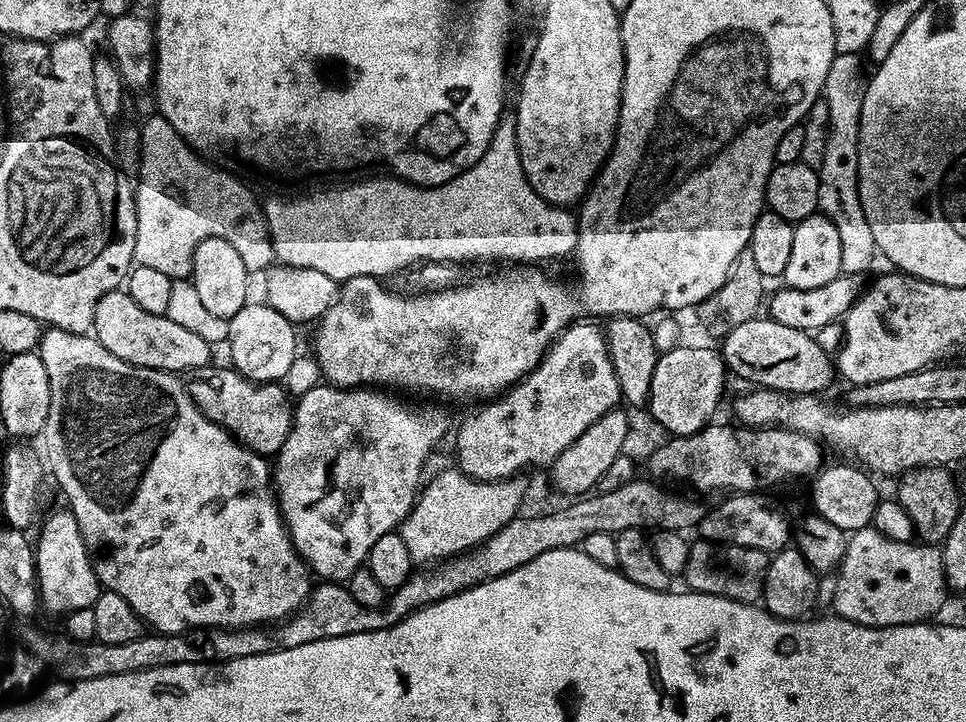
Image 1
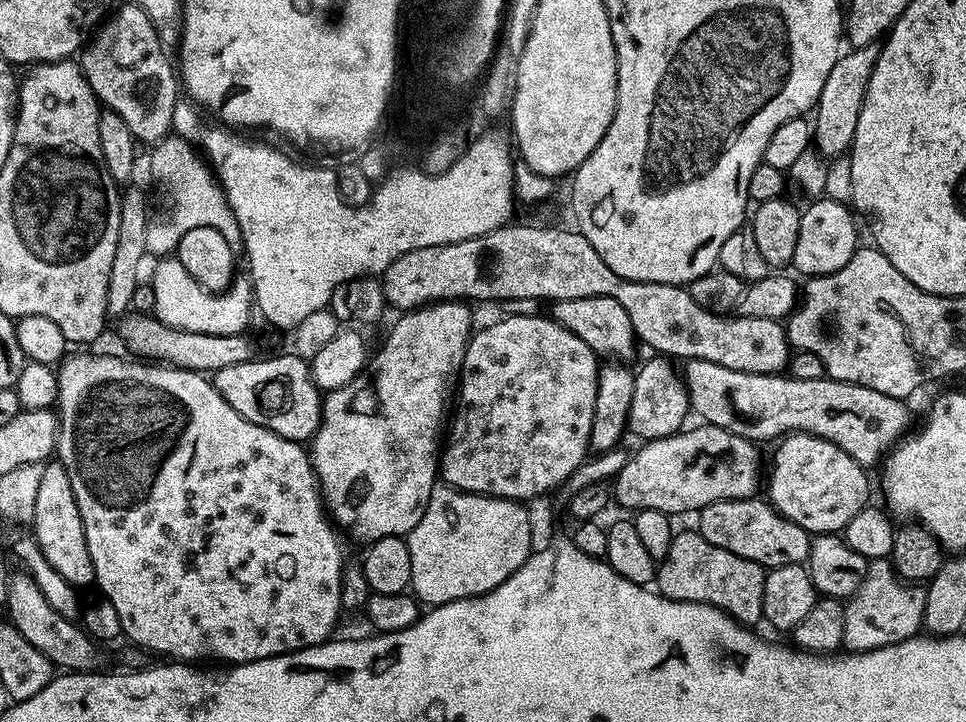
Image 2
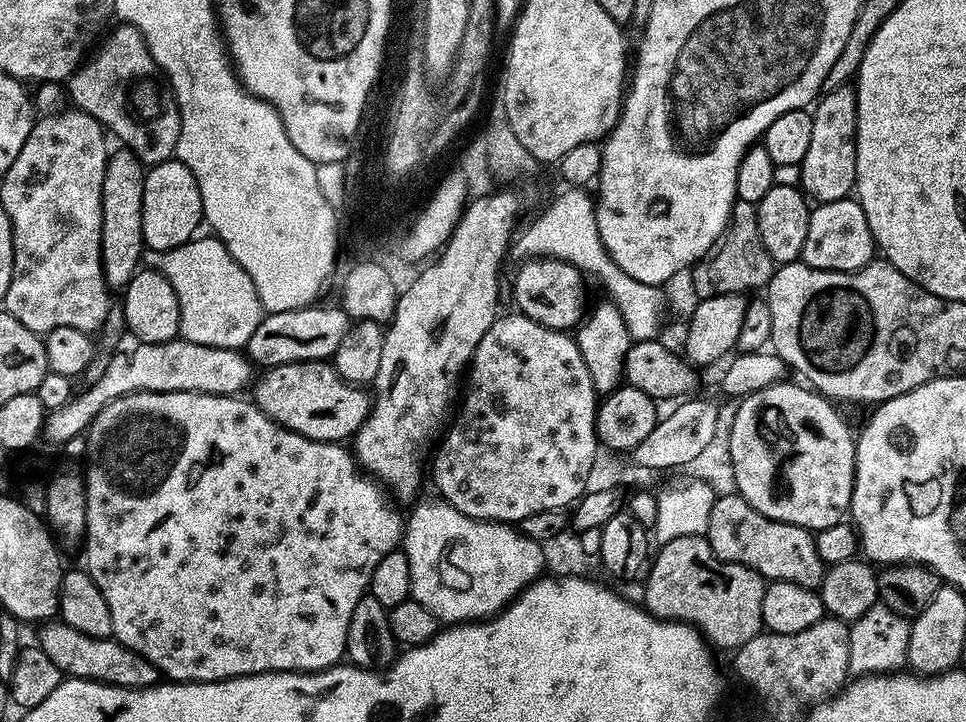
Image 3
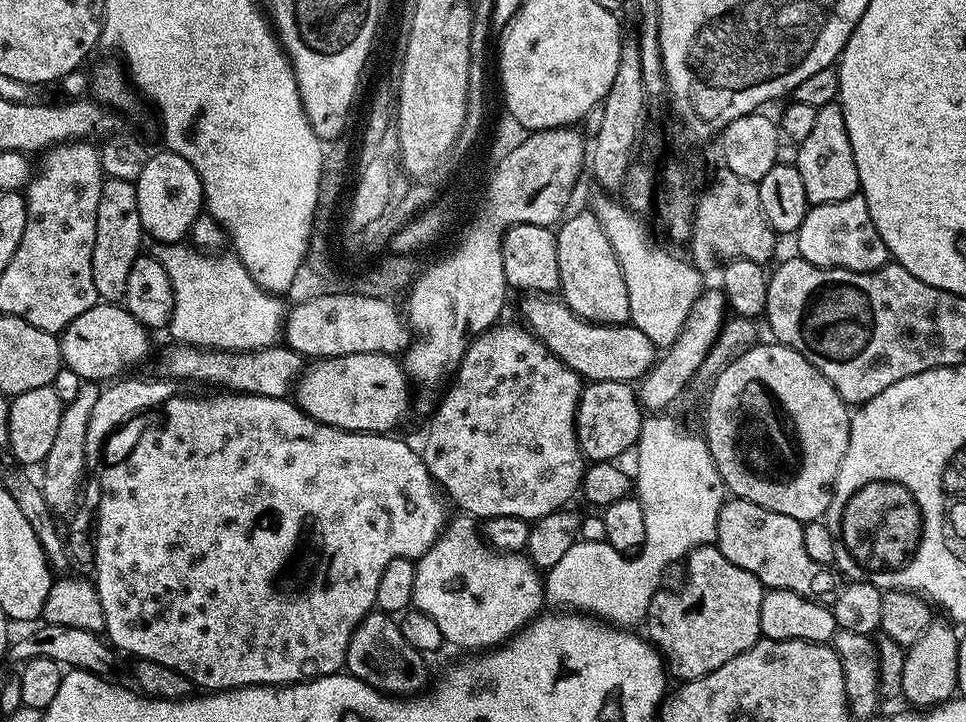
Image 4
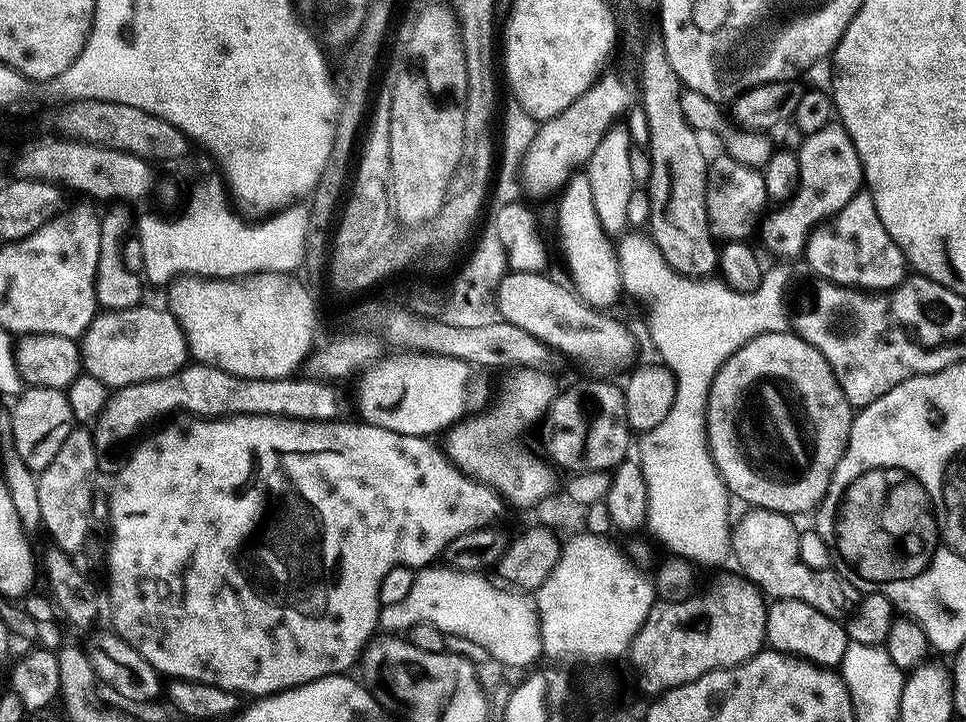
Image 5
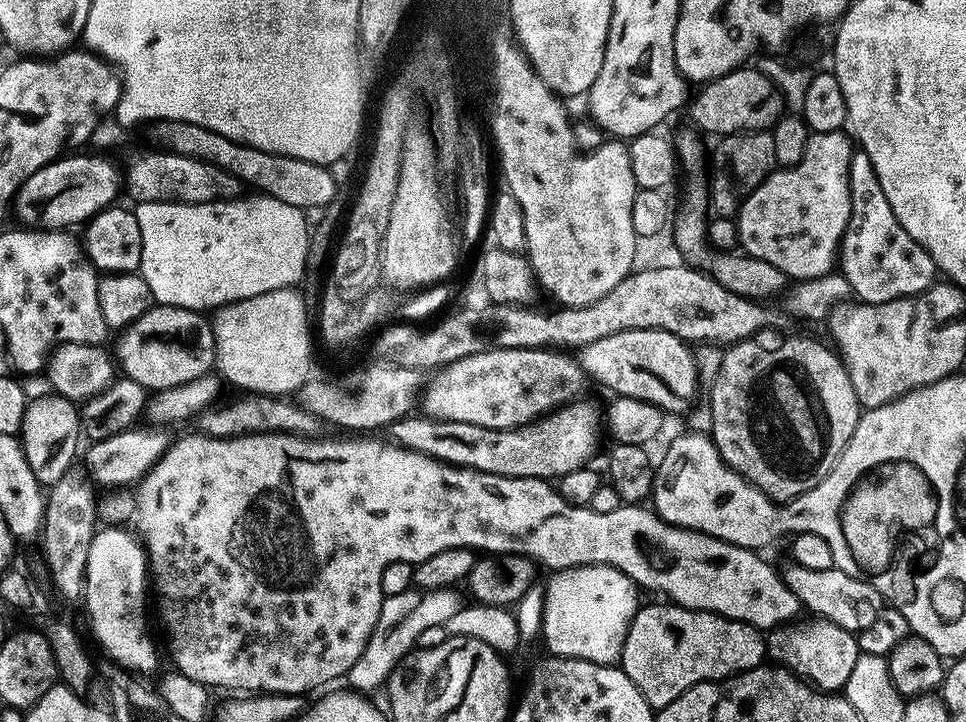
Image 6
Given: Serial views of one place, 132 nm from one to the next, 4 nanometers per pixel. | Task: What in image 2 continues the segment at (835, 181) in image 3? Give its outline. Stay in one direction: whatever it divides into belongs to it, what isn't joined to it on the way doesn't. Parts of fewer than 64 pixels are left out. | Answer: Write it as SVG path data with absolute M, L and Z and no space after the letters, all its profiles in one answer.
M879 43L861 48L849 47L834 62L834 70L830 70L826 77L826 86L822 86L822 94L816 99L814 109L814 148L820 156L843 157L851 149L854 130L858 130L858 114L862 114L862 102L879 53Z

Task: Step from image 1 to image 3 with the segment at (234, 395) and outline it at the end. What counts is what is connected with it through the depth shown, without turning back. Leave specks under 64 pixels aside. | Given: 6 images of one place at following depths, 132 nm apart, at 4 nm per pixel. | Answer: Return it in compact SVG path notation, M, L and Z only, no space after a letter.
M327 359L292 361L289 364L279 364L267 369L265 376L260 381L257 379L256 396L254 403L257 408L263 409L272 421L290 429L291 432L302 434L311 440L326 440L329 442L344 442L355 437L357 429L364 424L370 407L369 393L360 391L359 387L353 386L336 372L335 368Z

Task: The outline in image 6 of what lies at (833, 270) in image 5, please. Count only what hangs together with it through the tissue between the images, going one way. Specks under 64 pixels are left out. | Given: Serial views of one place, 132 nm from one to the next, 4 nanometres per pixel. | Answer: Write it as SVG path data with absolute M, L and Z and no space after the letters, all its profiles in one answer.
M863 150L853 151L848 167L848 181L850 182L850 218L844 231L844 239L840 241L838 253L838 268L850 282L852 296L857 301L866 304L885 304L891 300L902 300L907 296L918 296L927 288L932 287L938 280L938 269L930 254L906 230L902 230L902 222L894 218L894 210L890 202L886 202L886 194L882 194L882 182L878 182L878 174L874 174L874 162Z

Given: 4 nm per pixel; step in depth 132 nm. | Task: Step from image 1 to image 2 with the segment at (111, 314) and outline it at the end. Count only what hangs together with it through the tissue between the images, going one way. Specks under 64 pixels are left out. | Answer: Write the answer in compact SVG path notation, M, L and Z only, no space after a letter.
M128 314L119 321L120 336L132 353L152 362L163 362L174 368L187 368L190 372L214 374L222 366L238 366L238 362L253 359L252 344L244 332L238 334L194 334L174 330L157 320L152 314Z

